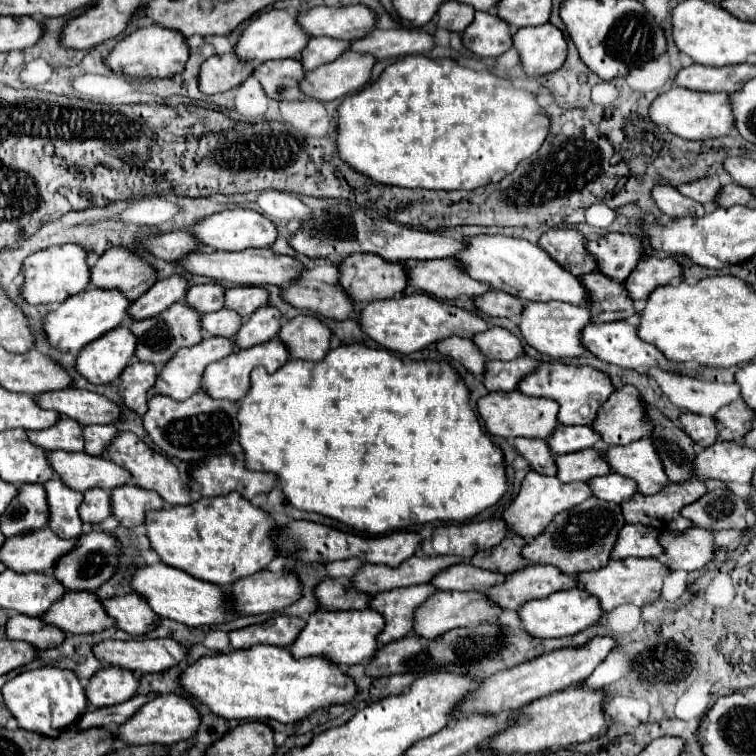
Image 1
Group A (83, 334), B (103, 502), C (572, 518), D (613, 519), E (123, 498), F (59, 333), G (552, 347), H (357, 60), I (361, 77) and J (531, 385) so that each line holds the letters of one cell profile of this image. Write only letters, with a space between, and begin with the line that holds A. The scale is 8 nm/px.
A F
B
C D
E
G
H I
J

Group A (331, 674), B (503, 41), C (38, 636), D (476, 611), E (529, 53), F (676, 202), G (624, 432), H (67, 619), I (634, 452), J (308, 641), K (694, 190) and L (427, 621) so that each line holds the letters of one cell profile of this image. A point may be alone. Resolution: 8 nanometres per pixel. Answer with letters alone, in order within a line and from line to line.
A
B
C
D L
E
F
G
H
I
J
K

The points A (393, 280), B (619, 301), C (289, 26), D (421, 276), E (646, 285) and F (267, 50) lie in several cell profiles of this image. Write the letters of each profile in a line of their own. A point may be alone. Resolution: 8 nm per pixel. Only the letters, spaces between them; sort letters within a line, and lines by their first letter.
A
B
C F
D
E

